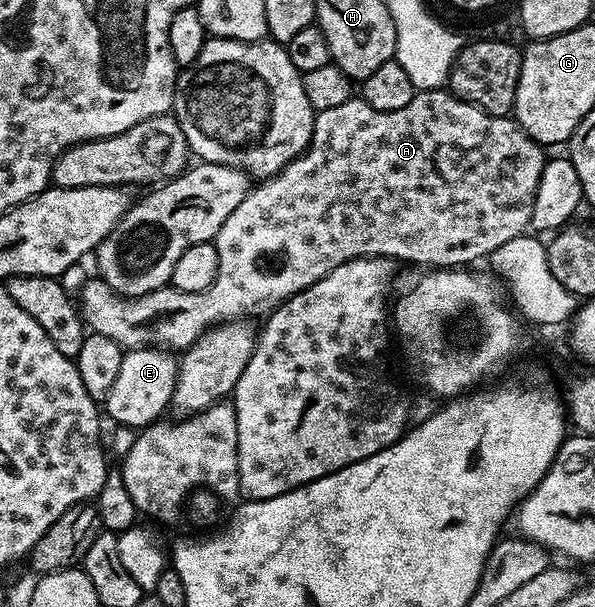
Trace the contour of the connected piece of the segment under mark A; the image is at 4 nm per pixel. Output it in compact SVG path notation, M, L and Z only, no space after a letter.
M418 90L415 91L412 102L401 110L381 112L361 98L351 98L340 106L332 106L332 110L324 110L317 113L314 118L314 137L310 140L310 146L295 158L288 166L269 178L263 179L259 186L251 187L250 193L224 218L222 232L230 232L230 240L218 238L213 241L214 249L218 255L218 273L208 286L208 290L199 292L178 292L173 286L157 288L143 296L121 296L108 286L101 278L90 278L86 281L80 291L80 313L82 323L86 325L91 333L104 335L113 342L119 344L123 350L131 348L164 348L167 350L185 350L192 347L209 328L215 324L221 324L228 320L241 320L250 318L253 312L265 313L289 300L297 292L303 292L308 286L312 286L320 278L324 278L336 266L340 266L349 260L359 260L365 256L384 256L395 262L407 260L410 264L422 264L418 266L429 266L434 270L449 270L459 266L470 266L473 260L489 257L496 250L496 246L504 246L504 242L512 242L512 238L523 235L531 227L533 204L535 194L540 182L540 176L546 163L543 147L535 143L518 121L510 116L493 116L467 100L461 100L449 90Z

